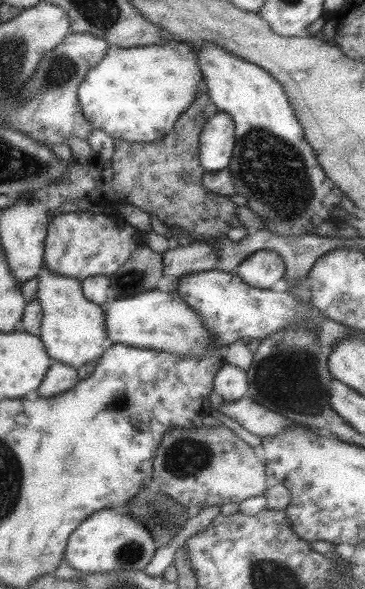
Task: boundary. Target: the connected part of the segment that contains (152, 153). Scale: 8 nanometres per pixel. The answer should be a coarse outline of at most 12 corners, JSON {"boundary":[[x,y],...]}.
{"boundary":[[206,91],[153,144],[113,142],[107,185],[194,240],[242,227],[207,192]]}

